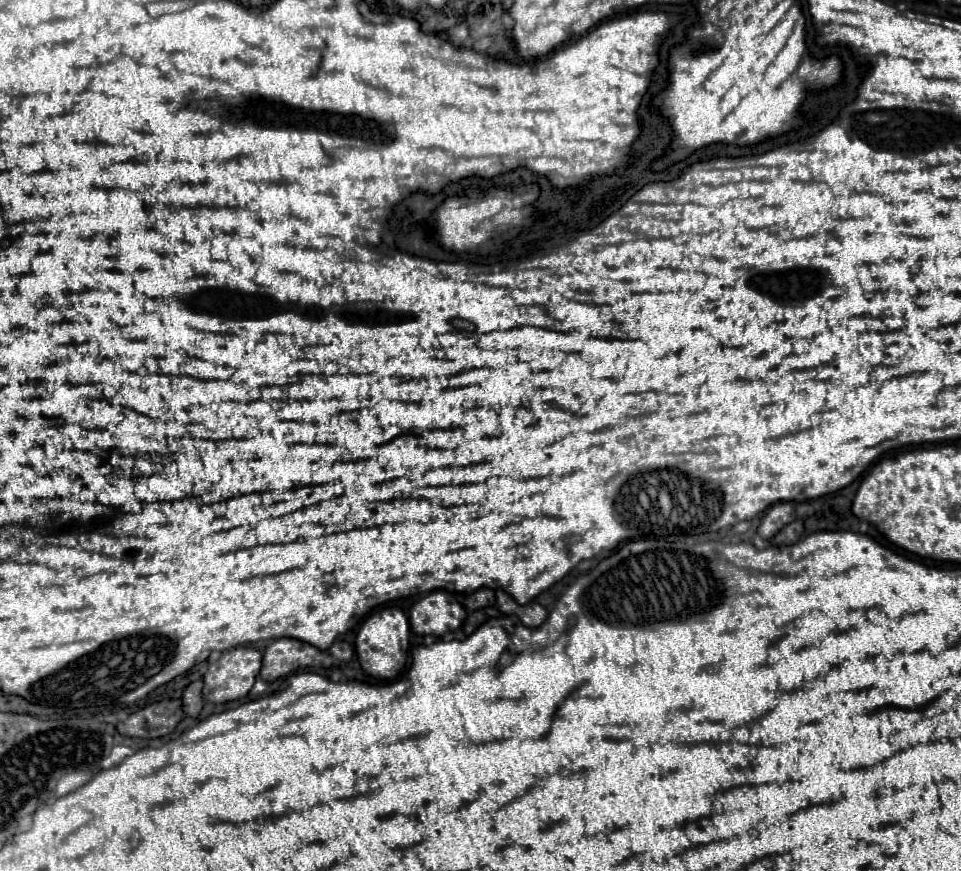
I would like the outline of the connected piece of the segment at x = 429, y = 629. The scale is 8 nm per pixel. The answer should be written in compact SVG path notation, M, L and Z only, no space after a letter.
M437 590L417 600L409 612L409 626L415 634L443 636L457 630L465 620L465 608L451 592Z

